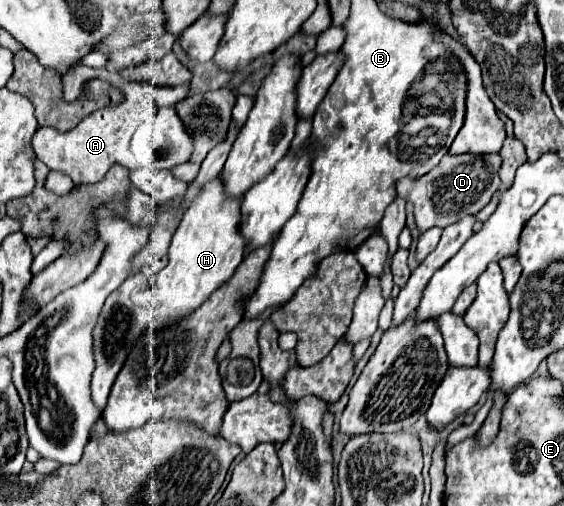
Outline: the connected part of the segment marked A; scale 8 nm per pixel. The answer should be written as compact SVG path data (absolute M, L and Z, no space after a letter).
M76 65L74 69L70 69L68 73L62 75L64 101L74 101L82 93L84 81L94 79L94 77L110 81L116 89L120 89L124 93L124 101L118 105L106 105L106 107L90 113L74 129L70 129L66 133L58 131L54 127L40 127L38 133L34 135L34 151L38 153L38 159L44 161L48 165L48 169L62 171L68 177L72 177L74 185L100 181L114 163L122 163L130 171L134 171L139 164L136 165L136 159L130 153L128 143L130 143L130 137L136 131L136 127L140 123L150 123L150 120L147 122L146 117L151 117L151 121L154 121L158 107L174 107L178 101L182 101L186 97L186 91L188 91L188 85L158 87L158 85L150 85L150 83L132 83L132 81L122 79L122 75L118 71L112 71L106 67L92 69L86 65Z

